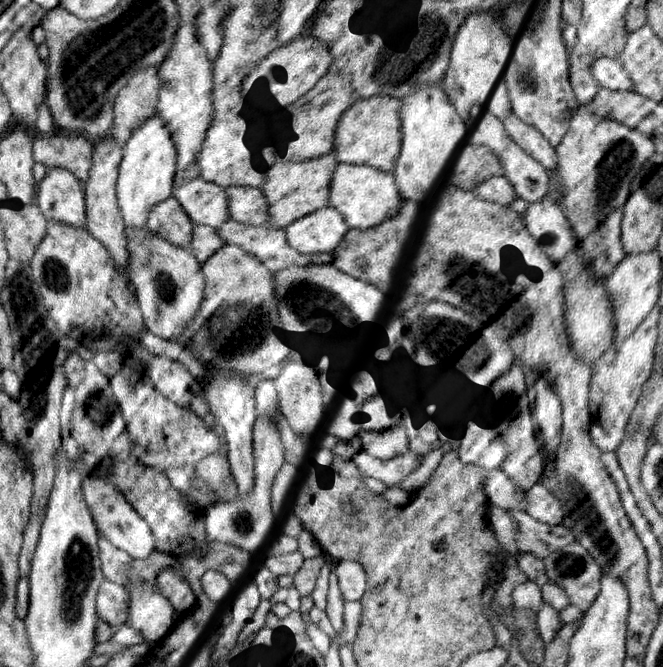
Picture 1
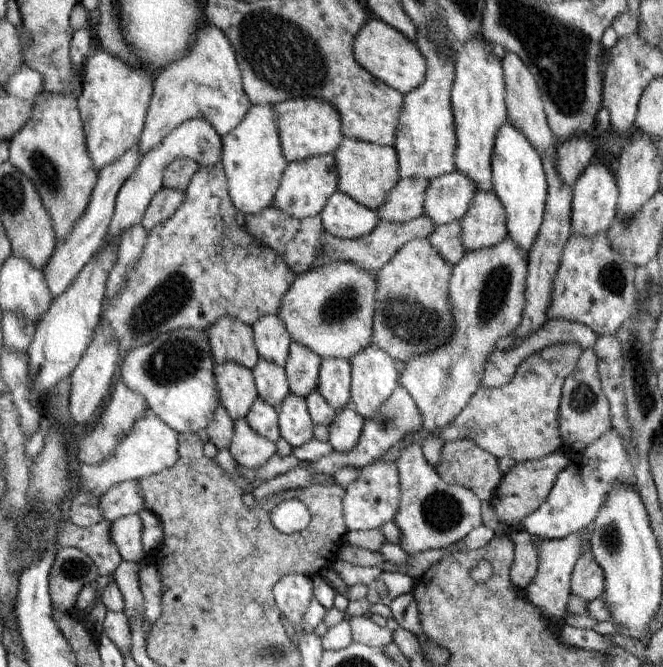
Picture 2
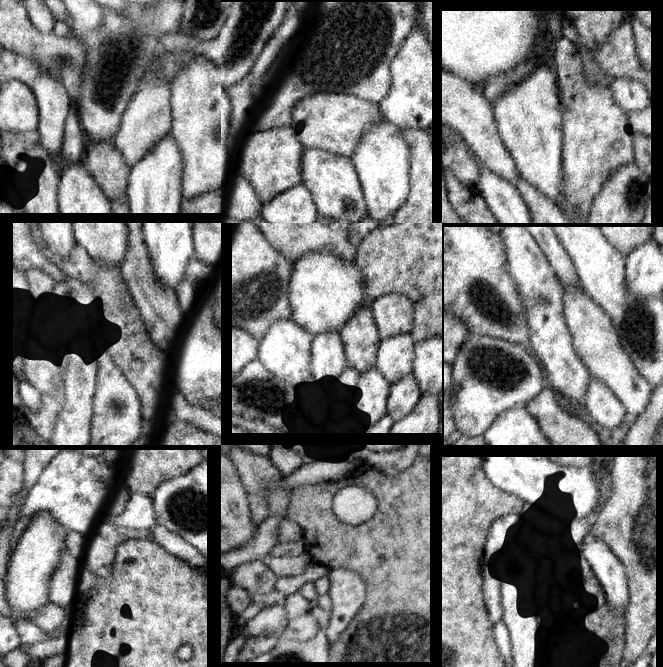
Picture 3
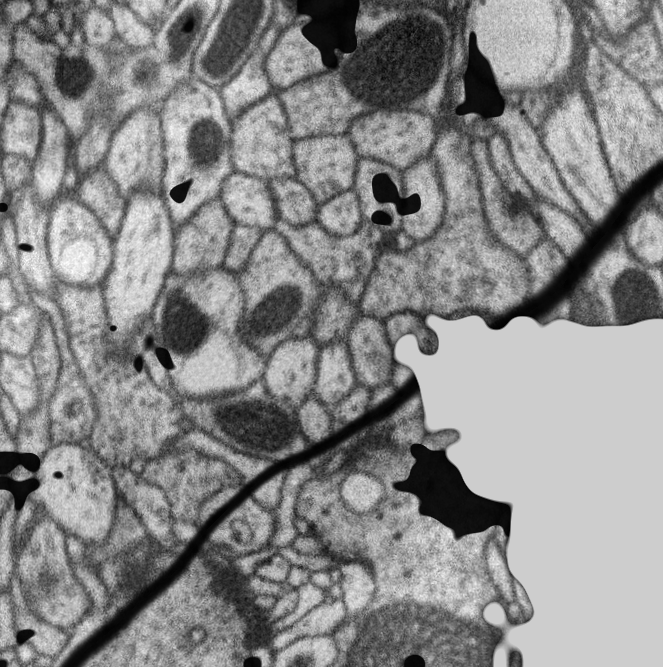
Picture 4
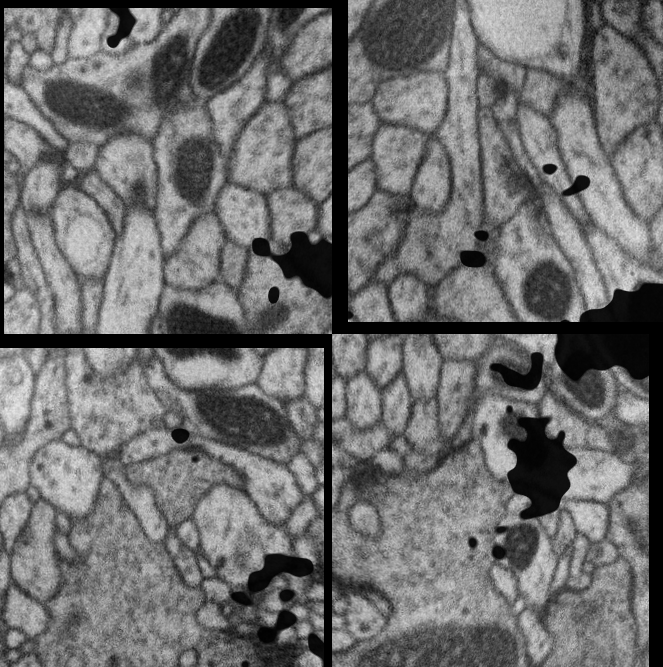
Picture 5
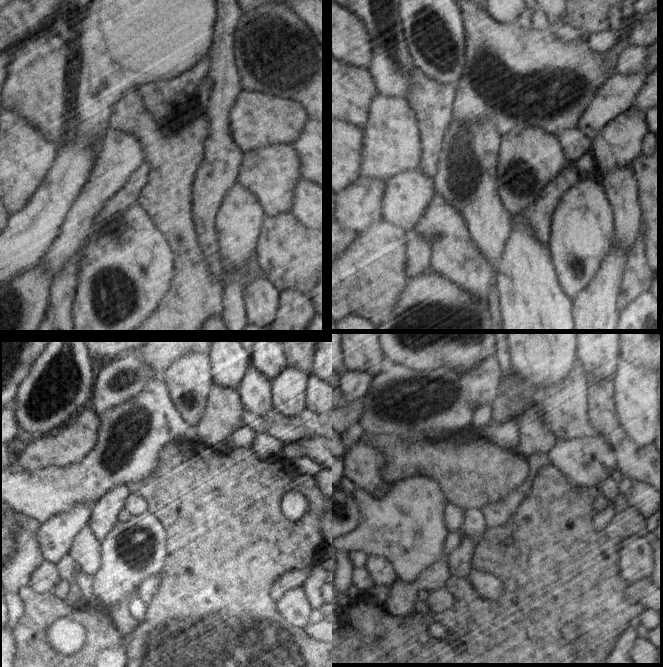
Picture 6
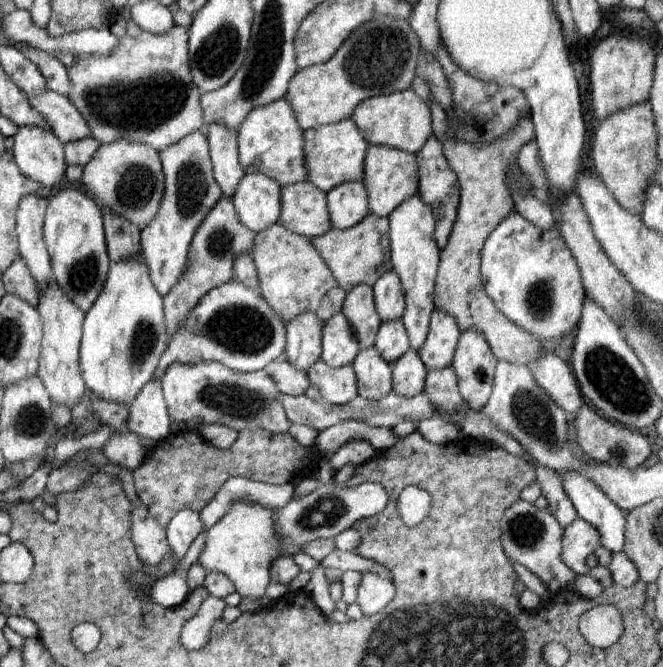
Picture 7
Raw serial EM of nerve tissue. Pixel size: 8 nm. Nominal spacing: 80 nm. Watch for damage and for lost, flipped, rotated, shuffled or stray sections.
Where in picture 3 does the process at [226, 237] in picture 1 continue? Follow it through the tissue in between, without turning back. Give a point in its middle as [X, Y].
[293, 236]

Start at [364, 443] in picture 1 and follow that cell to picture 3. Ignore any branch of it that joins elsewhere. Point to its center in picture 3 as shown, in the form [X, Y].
[425, 422]

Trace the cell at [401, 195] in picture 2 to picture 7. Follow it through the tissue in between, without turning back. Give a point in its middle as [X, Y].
[305, 210]

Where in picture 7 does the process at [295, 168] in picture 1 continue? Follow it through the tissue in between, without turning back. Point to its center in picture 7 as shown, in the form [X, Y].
[334, 154]

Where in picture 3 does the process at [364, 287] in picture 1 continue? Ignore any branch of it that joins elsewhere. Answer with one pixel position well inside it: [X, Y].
[326, 291]

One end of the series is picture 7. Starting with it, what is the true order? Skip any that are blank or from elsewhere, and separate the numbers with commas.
7, 6, 5, 4, 3, 2, 1

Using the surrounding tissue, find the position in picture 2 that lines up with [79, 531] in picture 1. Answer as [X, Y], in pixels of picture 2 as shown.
[610, 513]

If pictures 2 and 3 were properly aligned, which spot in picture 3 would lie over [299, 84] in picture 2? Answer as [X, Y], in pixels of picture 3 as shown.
[326, 77]

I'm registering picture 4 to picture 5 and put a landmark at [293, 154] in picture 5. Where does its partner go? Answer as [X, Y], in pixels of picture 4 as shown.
[299, 151]

